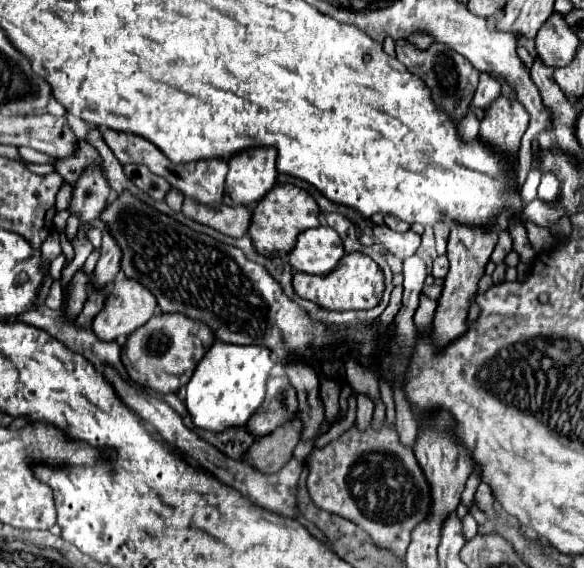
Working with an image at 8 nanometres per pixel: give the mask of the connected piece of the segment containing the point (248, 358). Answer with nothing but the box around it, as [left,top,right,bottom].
[185,340,275,432]

